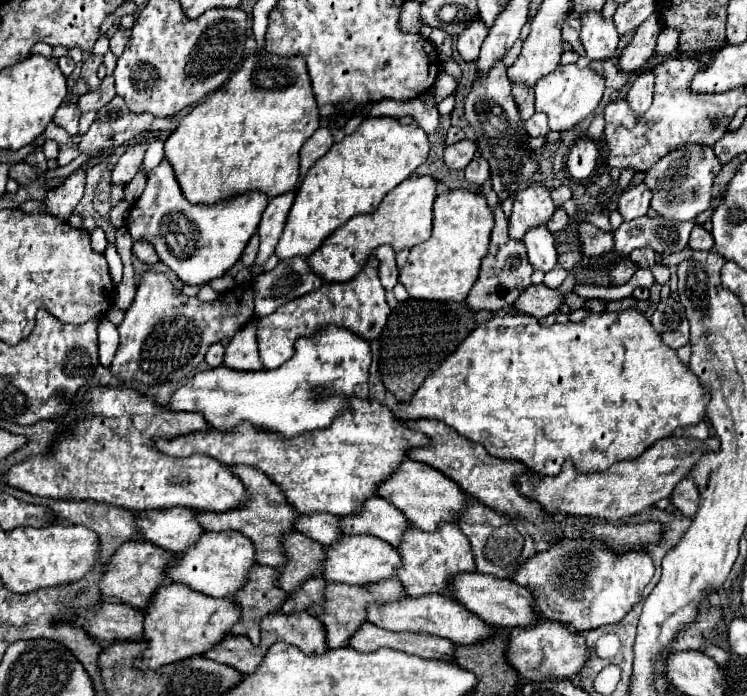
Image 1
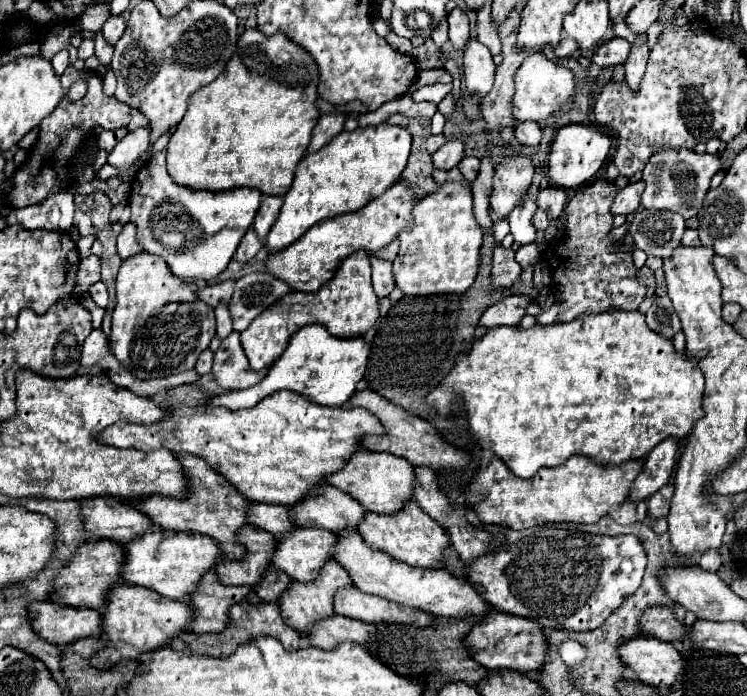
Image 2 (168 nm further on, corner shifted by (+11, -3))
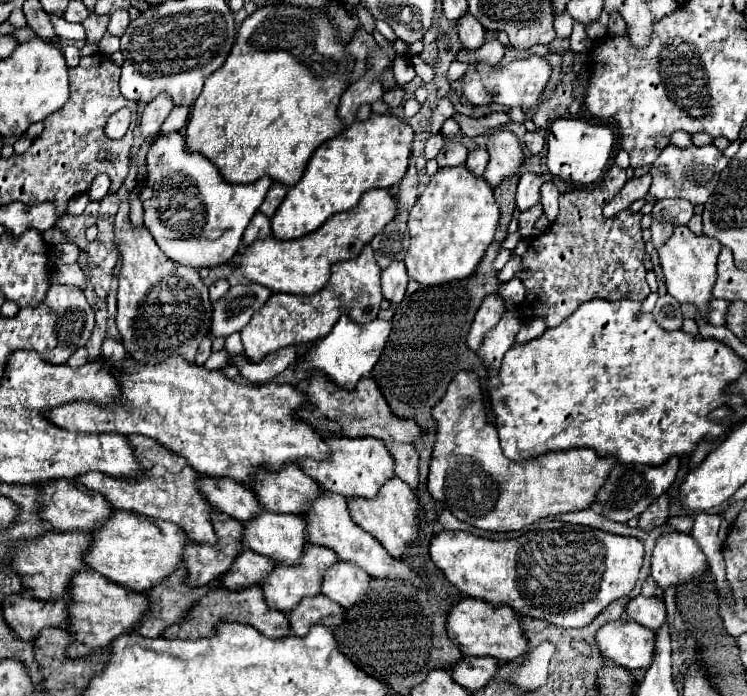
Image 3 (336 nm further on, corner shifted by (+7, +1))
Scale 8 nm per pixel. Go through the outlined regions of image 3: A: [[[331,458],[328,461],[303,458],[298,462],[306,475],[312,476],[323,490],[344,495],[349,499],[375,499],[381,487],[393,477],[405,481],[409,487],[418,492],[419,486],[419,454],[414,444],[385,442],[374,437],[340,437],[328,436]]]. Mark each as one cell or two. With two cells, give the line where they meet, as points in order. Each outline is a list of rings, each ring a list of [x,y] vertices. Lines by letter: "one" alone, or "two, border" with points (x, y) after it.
A: two, border (386, 443), (386, 448), (395, 462), (396, 476)

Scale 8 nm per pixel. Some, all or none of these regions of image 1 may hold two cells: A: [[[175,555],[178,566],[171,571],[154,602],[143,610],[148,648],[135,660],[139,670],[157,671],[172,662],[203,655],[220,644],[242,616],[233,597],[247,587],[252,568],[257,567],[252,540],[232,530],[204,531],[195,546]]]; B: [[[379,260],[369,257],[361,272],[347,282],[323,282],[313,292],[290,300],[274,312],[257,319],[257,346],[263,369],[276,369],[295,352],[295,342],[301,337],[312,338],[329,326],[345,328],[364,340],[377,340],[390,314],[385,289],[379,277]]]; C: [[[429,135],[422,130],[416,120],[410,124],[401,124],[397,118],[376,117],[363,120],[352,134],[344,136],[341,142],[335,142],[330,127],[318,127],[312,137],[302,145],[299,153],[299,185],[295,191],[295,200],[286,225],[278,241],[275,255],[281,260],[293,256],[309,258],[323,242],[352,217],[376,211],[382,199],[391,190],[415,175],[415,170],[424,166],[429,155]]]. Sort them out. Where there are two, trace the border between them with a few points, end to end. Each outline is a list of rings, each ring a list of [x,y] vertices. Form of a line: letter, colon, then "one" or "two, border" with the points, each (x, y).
A: two, border (168, 580), (178, 581), (207, 595), (230, 597), (232, 599)
B: one
C: two, border (335, 143), (307, 170), (300, 182)

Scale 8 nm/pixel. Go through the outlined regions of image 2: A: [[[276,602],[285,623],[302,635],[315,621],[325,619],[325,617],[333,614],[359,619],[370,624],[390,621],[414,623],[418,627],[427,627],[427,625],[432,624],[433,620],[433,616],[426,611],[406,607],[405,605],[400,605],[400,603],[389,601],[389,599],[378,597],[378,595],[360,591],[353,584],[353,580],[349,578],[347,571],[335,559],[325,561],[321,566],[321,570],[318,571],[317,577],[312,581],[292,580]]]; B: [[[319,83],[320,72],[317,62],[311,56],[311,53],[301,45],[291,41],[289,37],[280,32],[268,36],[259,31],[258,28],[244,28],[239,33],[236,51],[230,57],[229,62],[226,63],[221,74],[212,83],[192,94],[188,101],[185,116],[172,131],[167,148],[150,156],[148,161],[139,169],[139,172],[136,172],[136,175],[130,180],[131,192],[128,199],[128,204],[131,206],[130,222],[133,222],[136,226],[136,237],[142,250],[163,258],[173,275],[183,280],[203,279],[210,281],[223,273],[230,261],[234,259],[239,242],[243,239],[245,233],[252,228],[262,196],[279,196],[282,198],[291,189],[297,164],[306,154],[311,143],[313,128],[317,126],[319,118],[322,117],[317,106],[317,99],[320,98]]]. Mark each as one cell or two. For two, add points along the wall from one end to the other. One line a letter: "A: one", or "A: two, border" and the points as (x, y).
A: two, border (352, 584), (341, 587), (334, 594), (332, 599), (334, 613)
B: two, border (166, 149), (165, 166), (168, 174), (183, 185), (214, 191), (250, 186), (262, 195)

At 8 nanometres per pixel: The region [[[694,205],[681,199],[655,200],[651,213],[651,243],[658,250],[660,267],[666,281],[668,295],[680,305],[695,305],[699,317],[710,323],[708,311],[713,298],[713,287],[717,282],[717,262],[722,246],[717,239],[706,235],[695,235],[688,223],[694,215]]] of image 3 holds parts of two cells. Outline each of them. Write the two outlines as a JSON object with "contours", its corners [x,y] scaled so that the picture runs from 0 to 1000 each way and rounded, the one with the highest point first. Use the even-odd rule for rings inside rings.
{"contours":[[[[912,286],[877,287],[871,306],[871,349],[877,359],[885,358],[886,351],[897,343],[905,326],[921,325],[929,309],[929,295]]],[[[922,325],[905,326],[897,343],[881,359],[884,384],[892,404],[894,424],[910,438],[930,438],[936,455],[950,464],[948,447],[954,428],[954,412],[960,405],[960,376],[967,353],[960,343],[945,338],[930,338]]]]}

